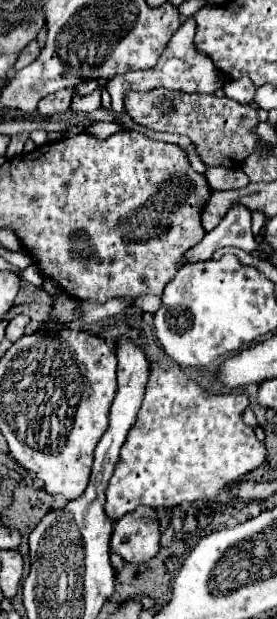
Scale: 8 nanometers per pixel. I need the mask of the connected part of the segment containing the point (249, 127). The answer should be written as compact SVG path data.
M154 88L148 92L128 92L124 96L124 110L140 126L152 128L156 132L176 132L190 136L200 160L206 166L240 168L240 164L254 152L258 144L258 136L254 134L254 128L258 126L258 106L254 102L240 104L226 96L218 98L214 94Z

